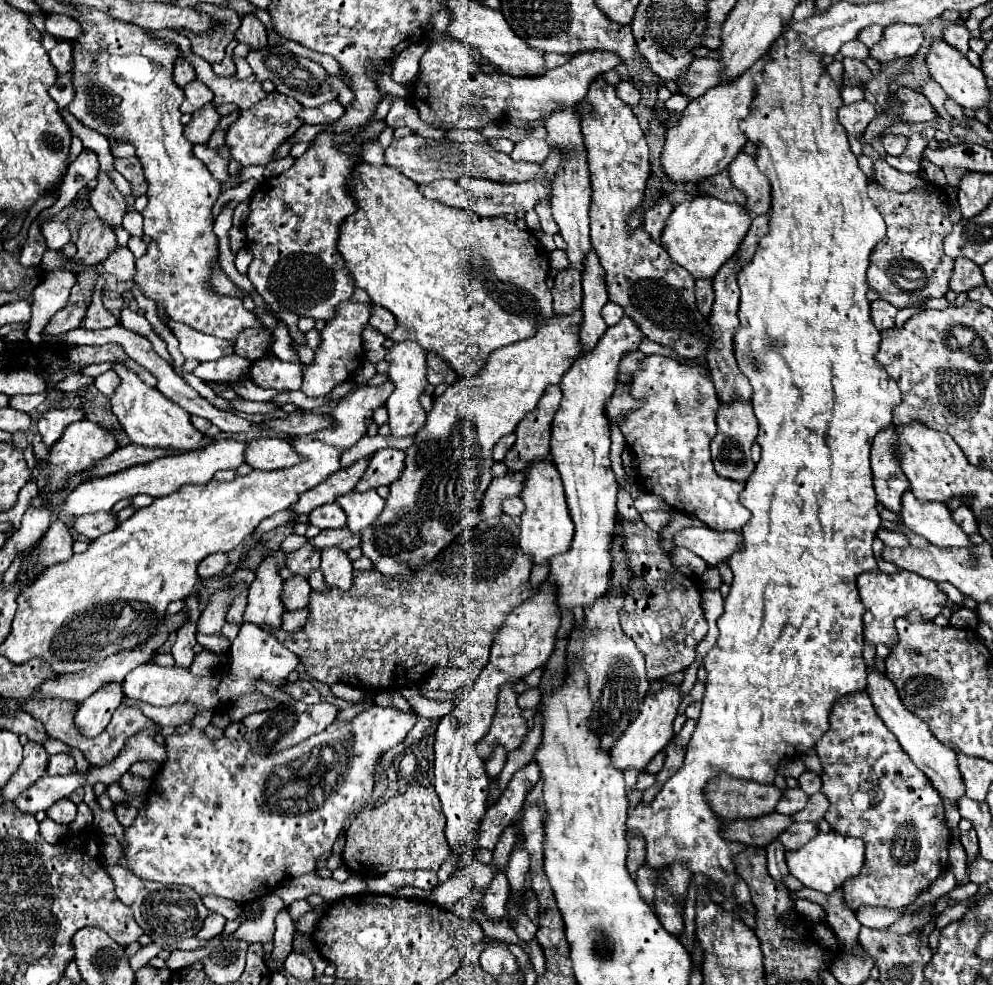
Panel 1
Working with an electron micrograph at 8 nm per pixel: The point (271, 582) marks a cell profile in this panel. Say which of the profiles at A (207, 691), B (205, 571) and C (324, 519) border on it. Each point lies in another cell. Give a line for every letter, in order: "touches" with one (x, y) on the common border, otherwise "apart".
A: touches (257, 625)
B: apart
C: apart

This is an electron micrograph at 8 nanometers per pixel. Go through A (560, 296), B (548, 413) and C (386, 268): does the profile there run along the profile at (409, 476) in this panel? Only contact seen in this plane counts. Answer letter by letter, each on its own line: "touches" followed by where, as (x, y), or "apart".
A: touches (568, 313)
B: touches (536, 405)
C: touches (488, 357)

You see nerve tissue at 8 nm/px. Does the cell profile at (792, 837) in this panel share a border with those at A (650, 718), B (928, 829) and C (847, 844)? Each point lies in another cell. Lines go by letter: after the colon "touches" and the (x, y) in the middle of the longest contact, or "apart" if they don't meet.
A: apart
B: touches (827, 822)
C: touches (808, 841)

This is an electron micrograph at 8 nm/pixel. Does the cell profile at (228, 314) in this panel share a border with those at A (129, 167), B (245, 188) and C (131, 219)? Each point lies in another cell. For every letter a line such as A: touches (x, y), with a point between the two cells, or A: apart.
A: touches (142, 173)
B: touches (213, 206)
C: touches (142, 223)

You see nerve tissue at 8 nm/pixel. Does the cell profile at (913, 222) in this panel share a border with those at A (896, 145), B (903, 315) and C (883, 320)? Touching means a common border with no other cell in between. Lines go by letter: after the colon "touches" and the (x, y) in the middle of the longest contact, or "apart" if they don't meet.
A: apart
B: touches (909, 307)
C: touches (889, 302)

